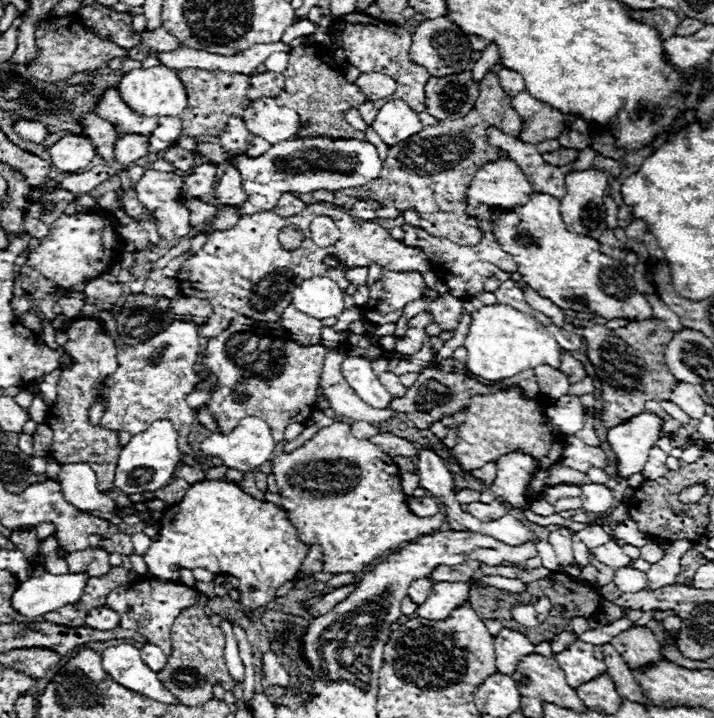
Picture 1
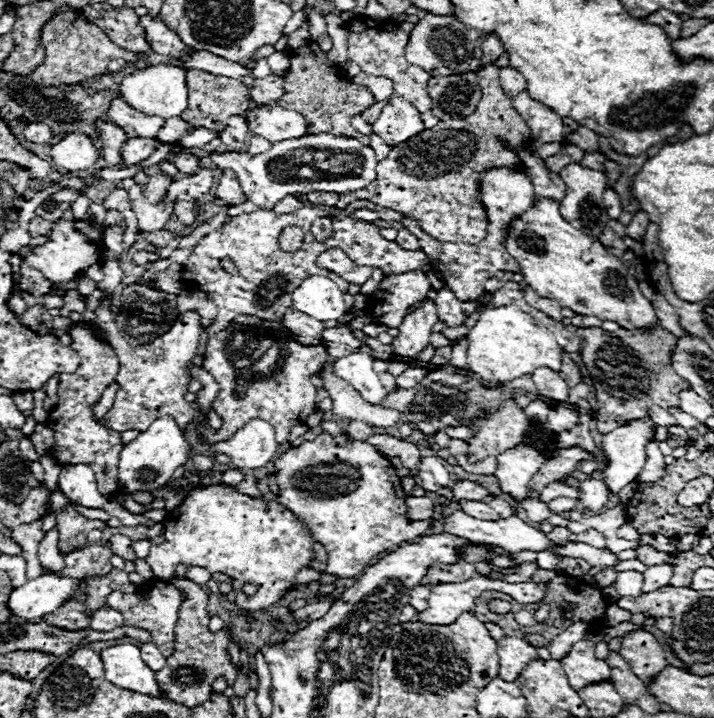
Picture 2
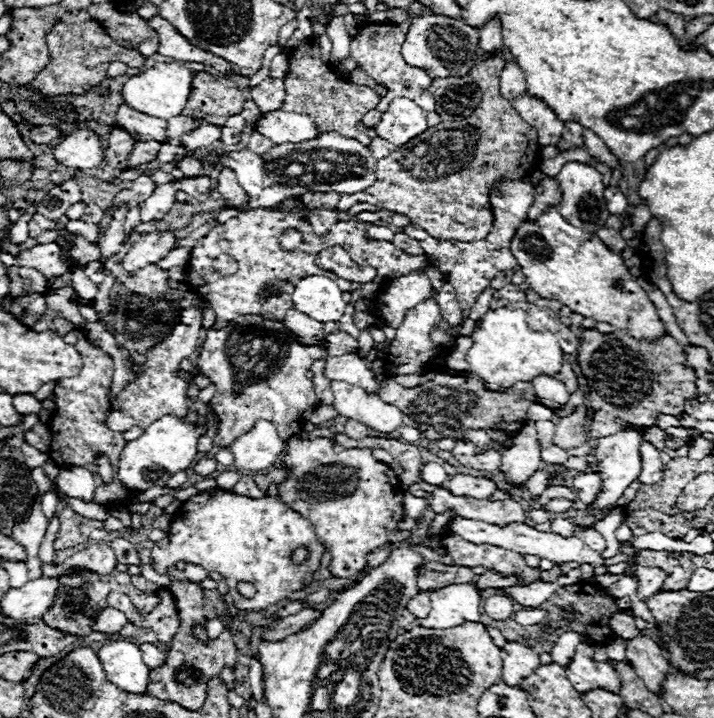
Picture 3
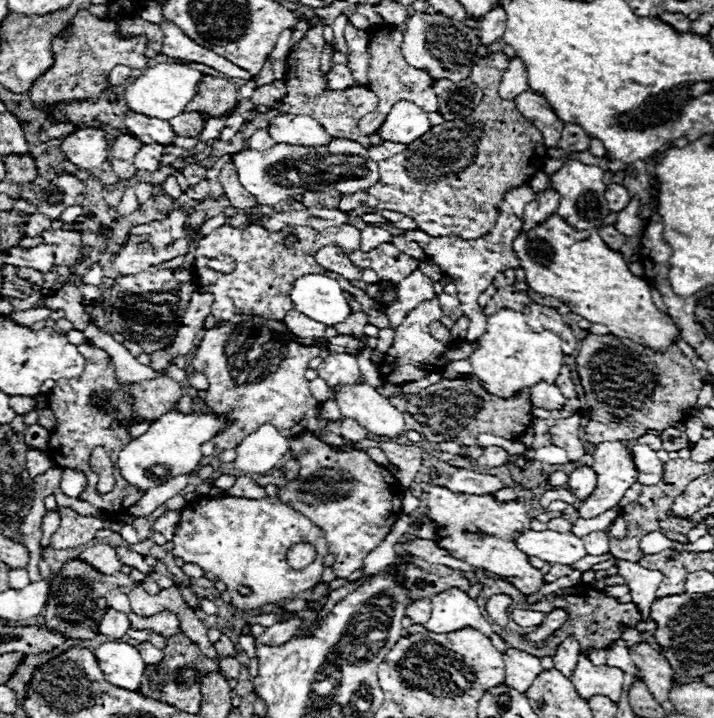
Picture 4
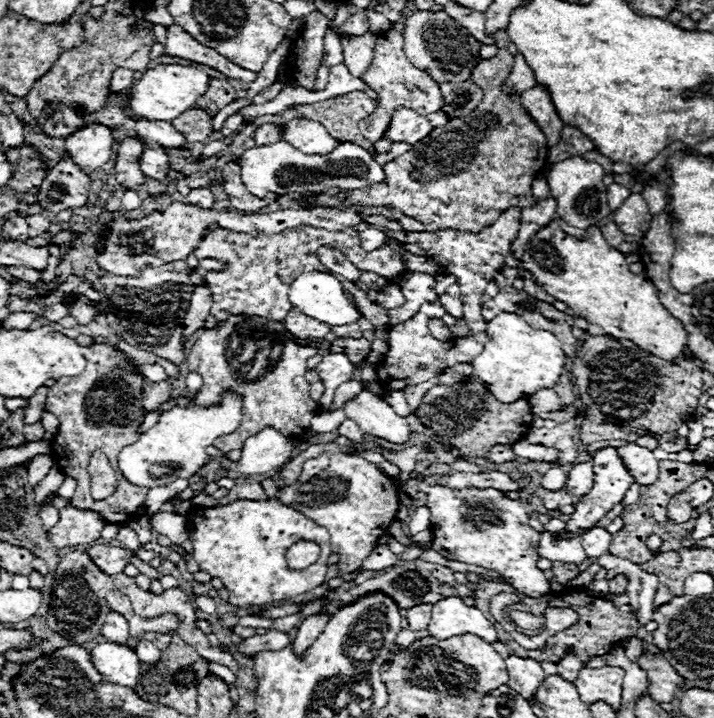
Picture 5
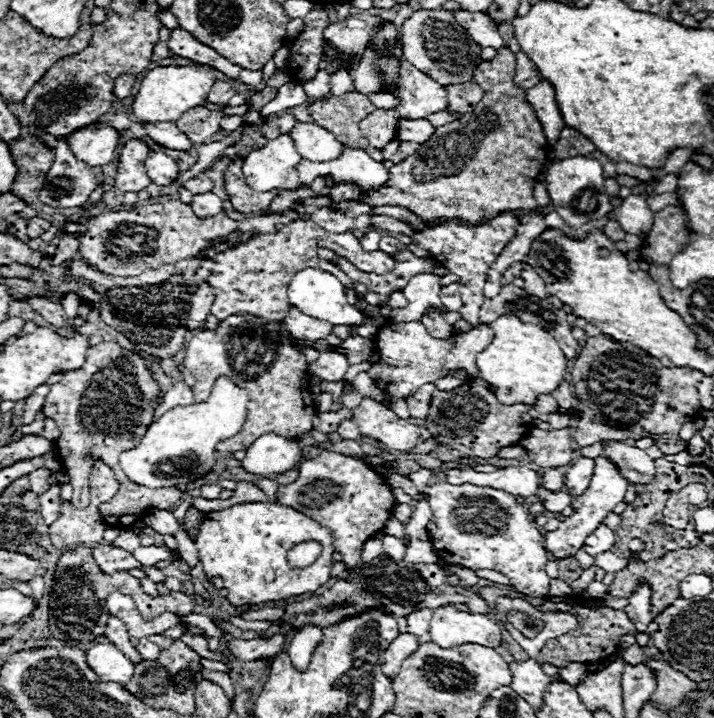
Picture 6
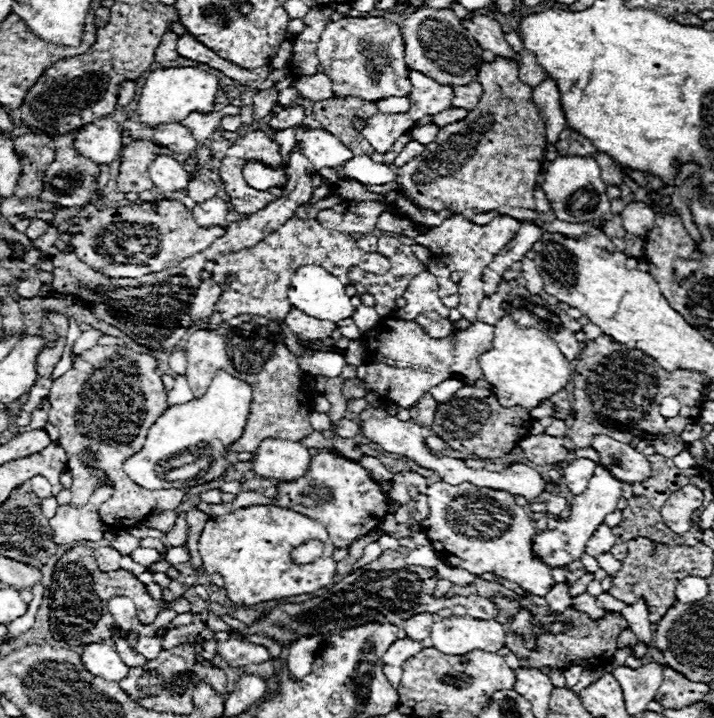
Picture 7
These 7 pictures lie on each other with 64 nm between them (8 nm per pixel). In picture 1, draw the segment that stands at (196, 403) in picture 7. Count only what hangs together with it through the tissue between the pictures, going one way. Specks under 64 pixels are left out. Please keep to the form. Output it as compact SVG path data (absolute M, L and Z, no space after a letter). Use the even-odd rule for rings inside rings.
M156 420L144 432L132 436L132 440L120 450L114 488L136 494L136 492L154 492L166 486L174 474L174 468L182 460L182 452L178 448L178 432L174 430L170 420Z

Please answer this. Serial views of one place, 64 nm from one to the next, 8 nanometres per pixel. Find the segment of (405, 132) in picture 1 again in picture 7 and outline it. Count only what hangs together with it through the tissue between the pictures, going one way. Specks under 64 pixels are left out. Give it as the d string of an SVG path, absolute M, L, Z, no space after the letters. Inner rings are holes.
M428 124L428 126L422 126L422 128L414 128L412 130L412 138L420 144L430 144L436 140L436 134L438 134L438 126L436 124Z

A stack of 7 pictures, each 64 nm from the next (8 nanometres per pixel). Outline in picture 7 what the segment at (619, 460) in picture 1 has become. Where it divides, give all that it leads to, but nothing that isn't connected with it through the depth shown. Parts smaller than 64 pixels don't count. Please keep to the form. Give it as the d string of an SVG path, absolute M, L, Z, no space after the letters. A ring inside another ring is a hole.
M598 466L598 472L594 472L594 476L590 478L590 484L586 488L586 492L578 494L572 498L572 504L570 504L570 516L566 520L560 520L558 522L558 528L554 530L544 530L540 534L536 534L532 540L534 544L534 550L532 554L538 556L548 568L562 568L574 560L580 560L584 548L586 548L586 542L590 540L590 536L596 532L598 524L604 522L604 516L614 512L616 510L616 502L618 498L622 496L622 488L620 488L620 480L616 480L614 476L610 476L610 472L606 472L606 468Z

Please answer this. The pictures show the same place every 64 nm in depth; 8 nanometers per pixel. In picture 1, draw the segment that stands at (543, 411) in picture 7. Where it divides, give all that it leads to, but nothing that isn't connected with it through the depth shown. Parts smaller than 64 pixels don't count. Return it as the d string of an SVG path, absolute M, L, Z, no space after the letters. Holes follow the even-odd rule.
M538 366L534 370L534 376L536 376L536 382L538 382L540 394L544 394L548 398L554 398L554 400L568 394L570 382L560 370L554 370L550 366Z

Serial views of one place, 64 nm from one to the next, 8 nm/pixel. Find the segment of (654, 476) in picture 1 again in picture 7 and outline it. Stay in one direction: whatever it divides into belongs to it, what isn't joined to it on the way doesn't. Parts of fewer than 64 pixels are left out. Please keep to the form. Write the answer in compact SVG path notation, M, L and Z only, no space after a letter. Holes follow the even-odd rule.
M594 436L590 446L600 456L598 464L604 466L614 478L618 478L622 482L630 482L630 484L642 482L652 472L646 456L642 452L638 452L636 448L632 448L630 444L616 442L608 436Z

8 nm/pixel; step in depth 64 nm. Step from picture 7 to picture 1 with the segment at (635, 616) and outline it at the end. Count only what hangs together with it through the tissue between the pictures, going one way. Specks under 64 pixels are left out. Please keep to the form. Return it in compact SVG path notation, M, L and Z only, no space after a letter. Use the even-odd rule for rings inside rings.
M674 540L670 548L664 552L664 558L650 566L646 572L648 584L646 588L662 588L666 584L676 584L676 576L680 572L680 558L692 548L690 540Z

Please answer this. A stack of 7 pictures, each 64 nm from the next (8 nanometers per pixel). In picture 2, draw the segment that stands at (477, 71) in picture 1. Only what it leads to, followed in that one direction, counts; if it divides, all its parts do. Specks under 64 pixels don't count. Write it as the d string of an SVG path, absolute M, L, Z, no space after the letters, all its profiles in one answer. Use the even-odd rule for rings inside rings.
M494 32L482 34L482 66L498 60L498 56L502 52L504 52L504 48L502 48L502 42L500 42L498 34L494 34Z

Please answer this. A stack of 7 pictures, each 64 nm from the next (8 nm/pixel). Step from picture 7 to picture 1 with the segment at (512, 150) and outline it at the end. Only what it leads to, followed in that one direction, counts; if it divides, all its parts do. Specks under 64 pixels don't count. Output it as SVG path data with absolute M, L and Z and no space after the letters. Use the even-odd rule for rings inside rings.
M486 72L480 80L480 96L474 112L460 120L440 120L434 126L426 126L422 132L402 140L390 148L388 158L382 162L378 180L366 184L366 188L346 188L346 192L334 192L334 204L344 206L346 196L370 198L384 206L396 206L398 210L416 210L422 218L422 230L432 236L448 238L456 244L476 246L482 240L478 218L466 214L466 192L476 176L476 170L486 162L500 158L500 148L488 144L486 130L494 126L504 134L516 136L522 132L522 120L510 104L510 96L502 90L496 72Z

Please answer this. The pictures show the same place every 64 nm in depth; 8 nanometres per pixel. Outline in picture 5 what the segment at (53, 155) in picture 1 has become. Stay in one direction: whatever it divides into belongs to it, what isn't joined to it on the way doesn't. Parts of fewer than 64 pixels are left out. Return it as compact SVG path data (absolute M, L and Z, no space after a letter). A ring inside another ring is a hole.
M102 124L84 126L64 138L64 142L72 160L76 164L82 164L82 168L100 168L112 158L114 136L112 130Z

